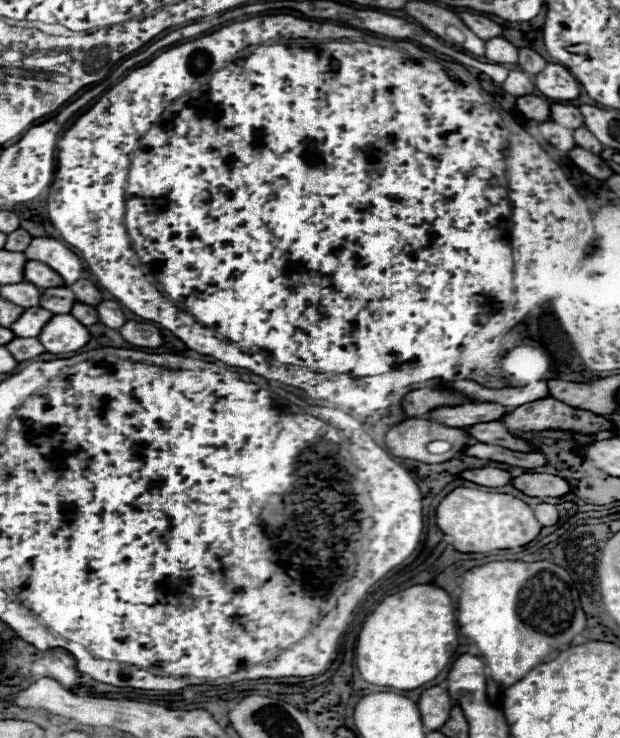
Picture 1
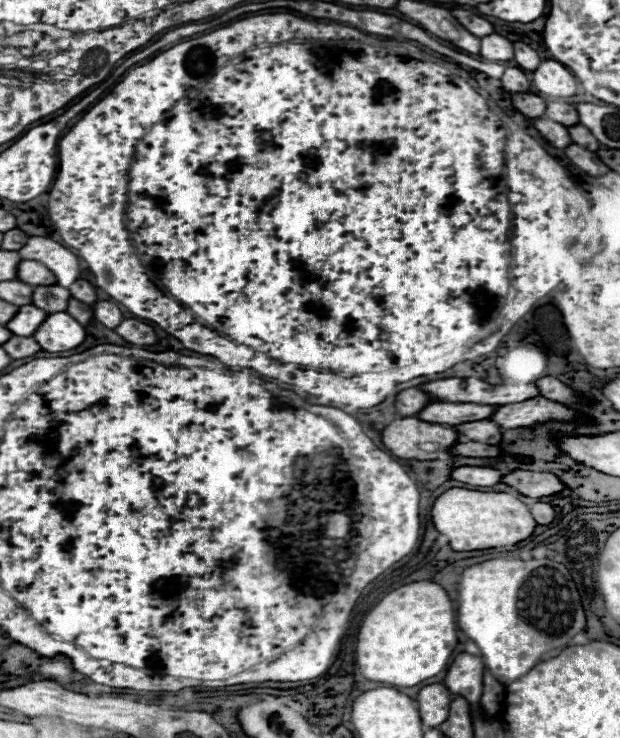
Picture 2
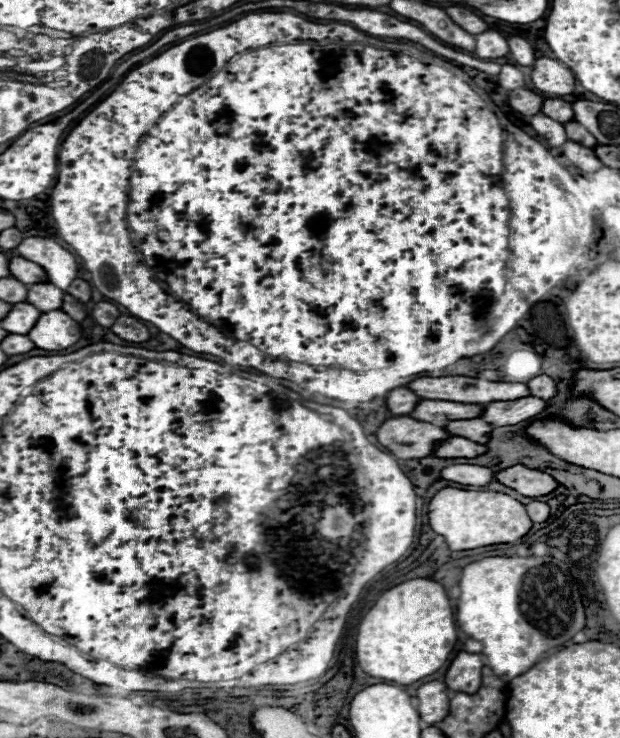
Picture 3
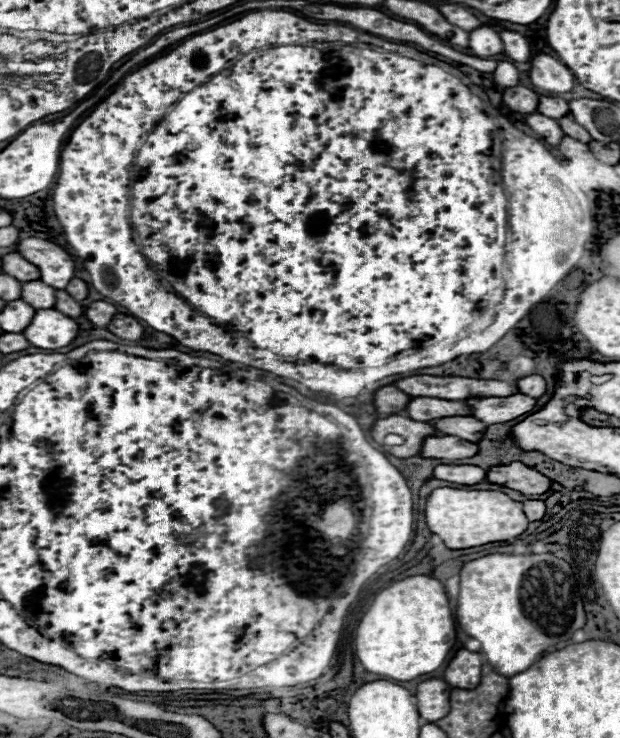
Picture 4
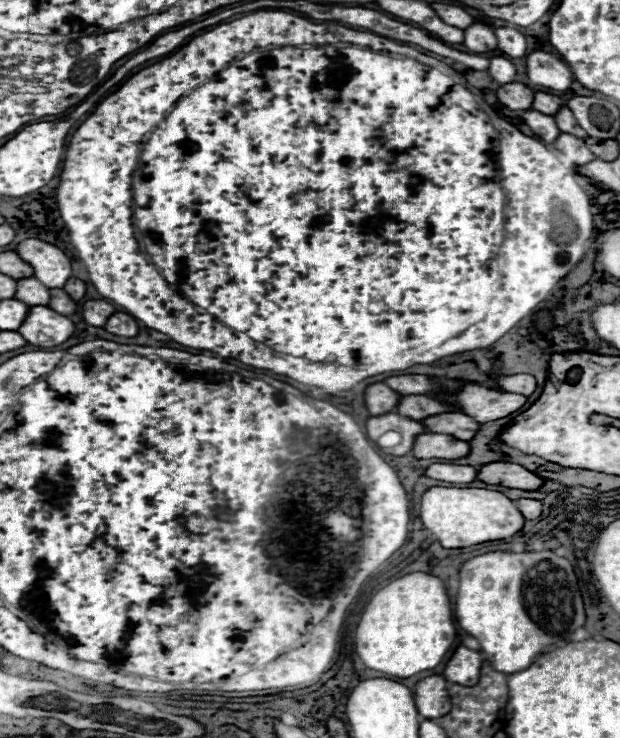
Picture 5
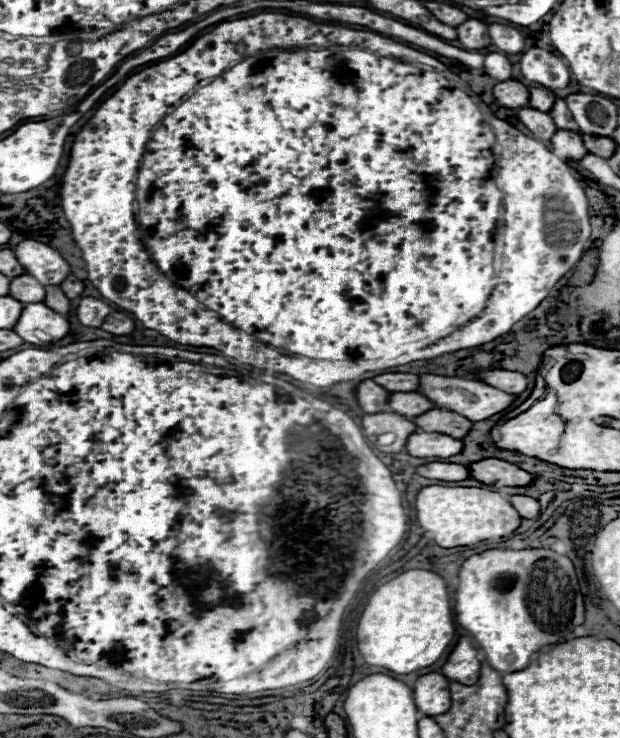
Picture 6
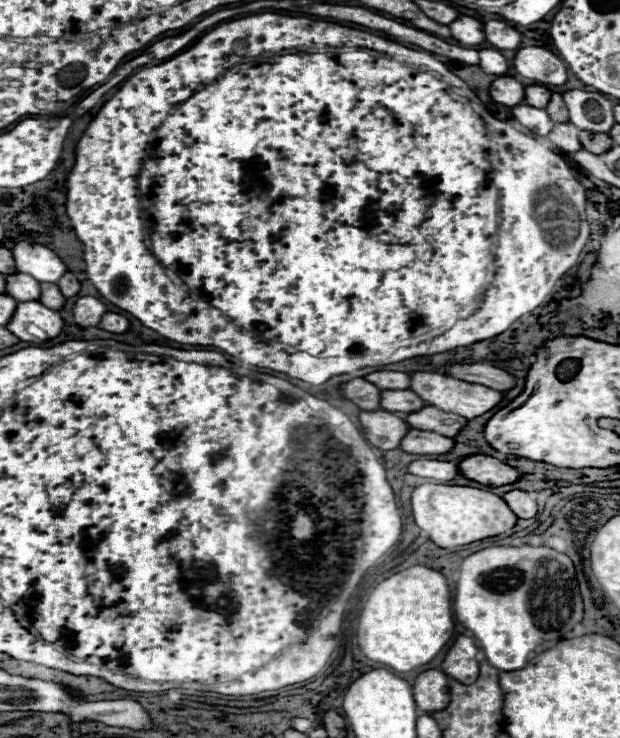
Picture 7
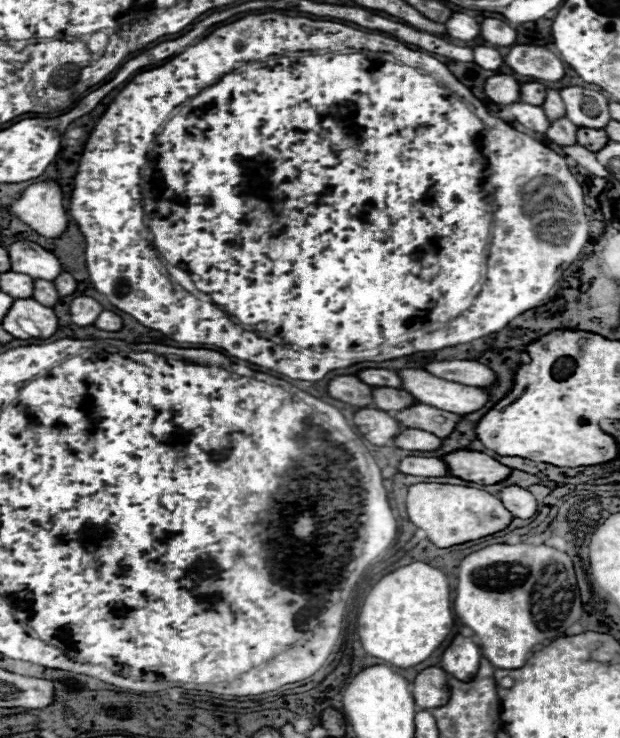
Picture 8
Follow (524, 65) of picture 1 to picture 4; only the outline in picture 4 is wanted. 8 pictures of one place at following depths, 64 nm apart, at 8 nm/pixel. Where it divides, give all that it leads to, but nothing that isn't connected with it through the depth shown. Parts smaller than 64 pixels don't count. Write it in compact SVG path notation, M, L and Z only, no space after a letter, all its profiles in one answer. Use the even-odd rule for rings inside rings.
M502 32L500 38L504 42L506 56L510 56L512 60L516 60L516 62L528 62L532 58L528 40L522 34L518 34L518 32Z

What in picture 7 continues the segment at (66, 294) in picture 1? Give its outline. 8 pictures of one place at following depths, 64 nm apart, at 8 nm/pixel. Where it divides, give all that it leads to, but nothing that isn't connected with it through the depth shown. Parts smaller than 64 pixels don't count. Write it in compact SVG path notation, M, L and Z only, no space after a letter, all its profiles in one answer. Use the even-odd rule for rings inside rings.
M18 272L6 276L6 294L18 302L40 300L40 284L34 278L28 278L28 274Z

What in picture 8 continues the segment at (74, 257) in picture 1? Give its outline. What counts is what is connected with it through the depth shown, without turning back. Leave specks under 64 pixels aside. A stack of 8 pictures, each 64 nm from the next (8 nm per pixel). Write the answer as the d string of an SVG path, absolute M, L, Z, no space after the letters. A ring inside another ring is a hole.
M14 242L8 248L8 254L10 254L12 270L28 274L34 280L40 278L52 282L62 274L62 266L58 258L34 242Z

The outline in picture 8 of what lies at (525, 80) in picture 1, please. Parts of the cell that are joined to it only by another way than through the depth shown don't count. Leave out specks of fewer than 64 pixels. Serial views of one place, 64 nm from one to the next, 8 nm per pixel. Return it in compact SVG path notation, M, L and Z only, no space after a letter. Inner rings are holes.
M476 46L472 48L474 50L474 62L484 68L484 70L492 70L492 72L498 72L504 64L504 58L500 56L500 52L496 48L490 48L490 46Z

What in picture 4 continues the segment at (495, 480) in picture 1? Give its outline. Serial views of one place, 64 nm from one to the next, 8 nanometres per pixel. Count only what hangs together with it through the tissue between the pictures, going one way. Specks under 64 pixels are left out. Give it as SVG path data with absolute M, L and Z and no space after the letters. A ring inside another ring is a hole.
M460 464L460 466L436 466L434 470L434 478L438 480L448 480L448 482L456 482L456 484L480 484L486 482L486 470L480 466L472 466L472 464Z

